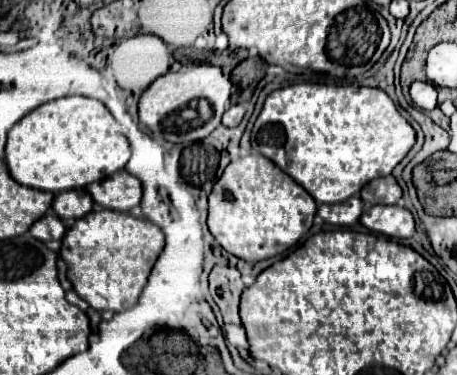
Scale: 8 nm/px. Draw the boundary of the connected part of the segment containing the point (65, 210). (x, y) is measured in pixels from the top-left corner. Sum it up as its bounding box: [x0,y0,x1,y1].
[53,188,93,218]

